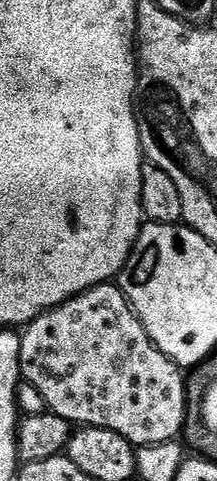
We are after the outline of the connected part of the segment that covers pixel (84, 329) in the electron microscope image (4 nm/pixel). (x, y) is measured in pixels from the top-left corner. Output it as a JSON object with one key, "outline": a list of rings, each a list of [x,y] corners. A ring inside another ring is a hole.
{"outline":[[[116,282],[100,283],[75,297],[71,297],[65,303],[60,303],[58,307],[52,307],[49,311],[42,311],[38,319],[32,319],[20,332],[20,337],[21,352],[19,353],[19,361],[21,362],[22,380],[35,385],[35,389],[39,389],[39,393],[43,393],[46,408],[59,417],[65,418],[68,423],[80,425],[81,427],[102,427],[103,429],[114,430],[115,433],[121,434],[137,449],[174,441],[184,432],[185,409],[187,406],[186,376],[183,374],[182,368],[178,367],[176,363],[172,363],[153,344],[147,329],[141,324],[139,317],[133,311],[129,298],[122,293],[120,286]]]}

